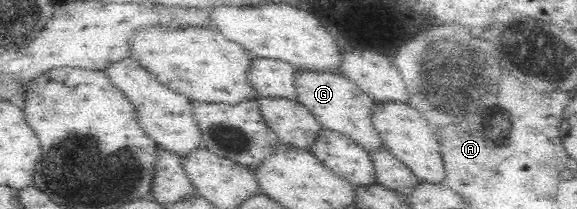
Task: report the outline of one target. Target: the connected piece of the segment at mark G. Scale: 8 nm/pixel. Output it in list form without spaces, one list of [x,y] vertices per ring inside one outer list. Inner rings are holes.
[[[295,71],[296,99],[315,116],[321,127],[341,132],[368,150],[380,148],[381,138],[375,128],[370,127],[369,111],[375,104],[370,96],[359,89],[359,86],[345,79],[339,71]]]

